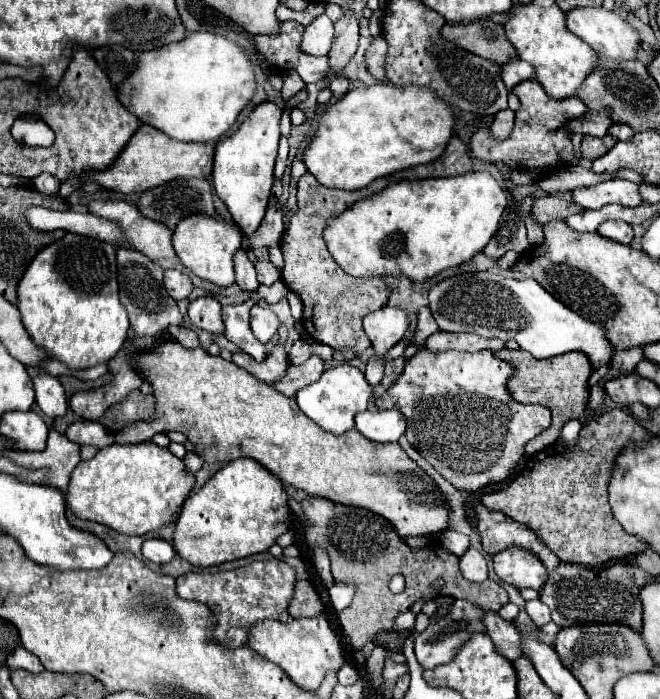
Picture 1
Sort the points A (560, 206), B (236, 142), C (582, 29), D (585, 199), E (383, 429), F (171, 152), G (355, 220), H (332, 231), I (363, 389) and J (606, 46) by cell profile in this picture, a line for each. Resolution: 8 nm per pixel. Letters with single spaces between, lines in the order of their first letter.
A
B
C J
D
E
F
G H
I

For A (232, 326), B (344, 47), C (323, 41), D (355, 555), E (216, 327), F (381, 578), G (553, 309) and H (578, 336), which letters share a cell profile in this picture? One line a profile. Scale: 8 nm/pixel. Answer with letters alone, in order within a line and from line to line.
A
B
C
D F
E
G H

